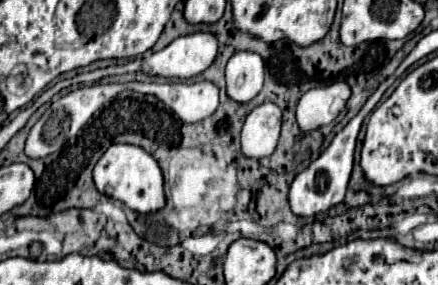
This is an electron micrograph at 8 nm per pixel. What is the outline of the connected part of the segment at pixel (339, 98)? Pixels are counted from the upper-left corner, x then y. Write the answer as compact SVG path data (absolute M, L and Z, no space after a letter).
M335 80L325 86L307 90L297 104L297 124L301 130L315 130L333 122L345 108L351 88L345 80Z

